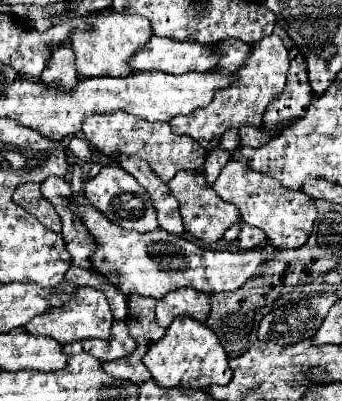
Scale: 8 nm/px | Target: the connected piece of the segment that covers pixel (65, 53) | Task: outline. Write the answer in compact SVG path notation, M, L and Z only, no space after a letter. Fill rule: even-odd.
M59 44L51 50L51 58L47 60L45 70L41 72L41 80L47 86L63 86L69 92L73 90L73 86L77 84L77 70L69 44Z

